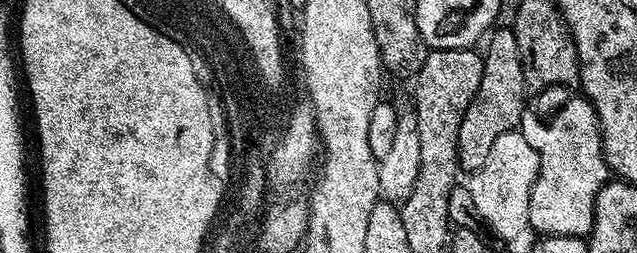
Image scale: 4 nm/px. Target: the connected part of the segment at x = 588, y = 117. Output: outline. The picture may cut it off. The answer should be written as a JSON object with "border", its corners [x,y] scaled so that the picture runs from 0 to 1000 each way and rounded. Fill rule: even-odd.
{"border":[[[904,372],[871,443],[867,474],[851,474],[834,435],[823,439],[818,518],[824,561],[843,593],[846,684],[837,751],[830,767],[830,901],[848,937],[856,933],[914,933],[926,937],[928,897],[934,885],[934,798],[956,711],[953,628],[947,617],[947,549],[940,526],[940,458],[926,395]]]}

